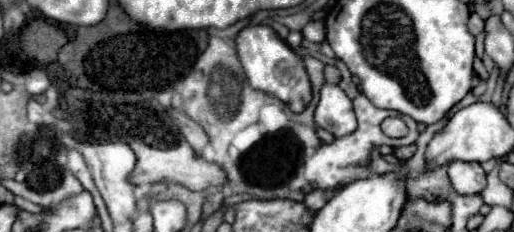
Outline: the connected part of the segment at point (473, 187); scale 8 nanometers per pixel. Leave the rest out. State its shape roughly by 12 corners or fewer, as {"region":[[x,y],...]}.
{"region":[[451,162],[453,190],[463,196],[479,194],[487,184],[477,162]]}

